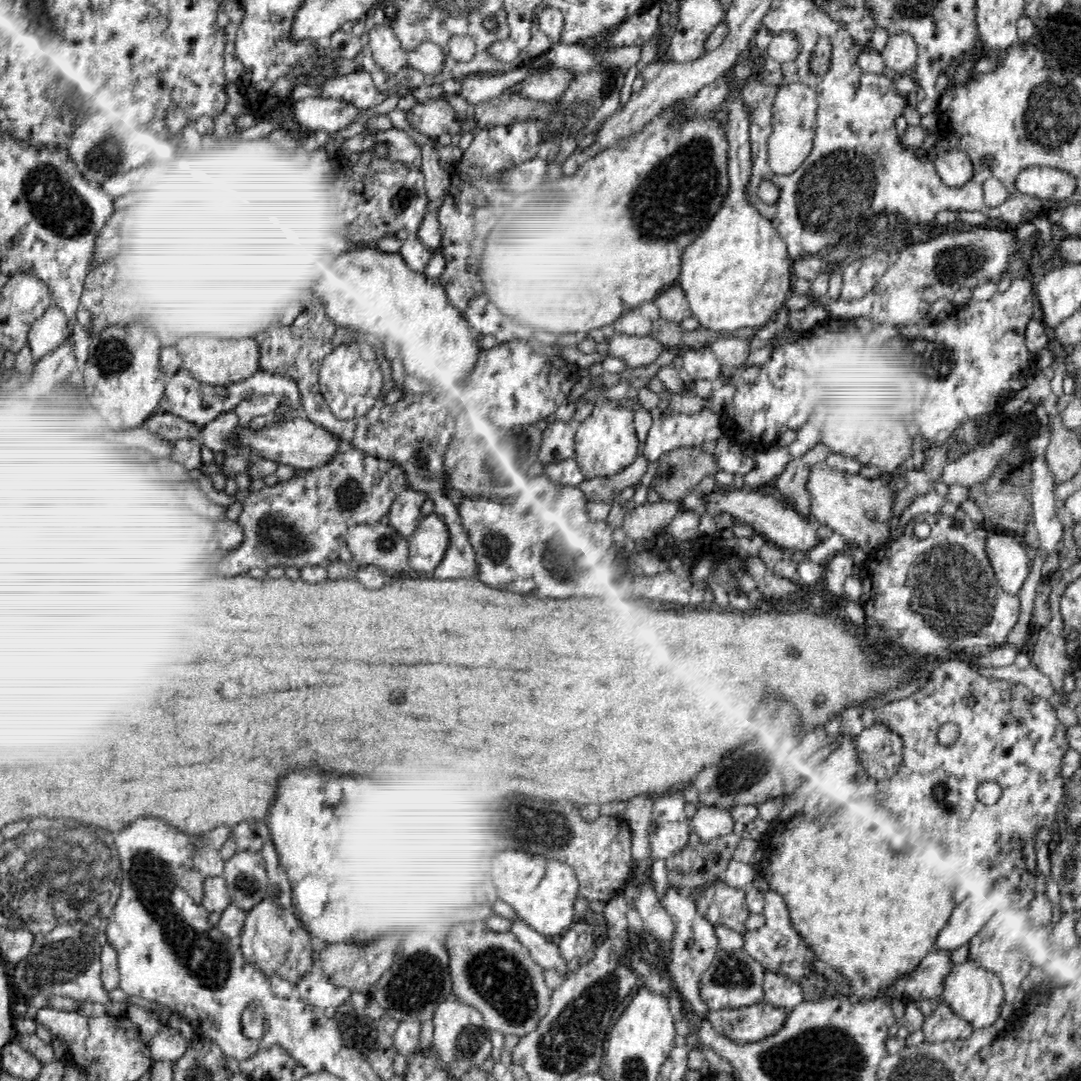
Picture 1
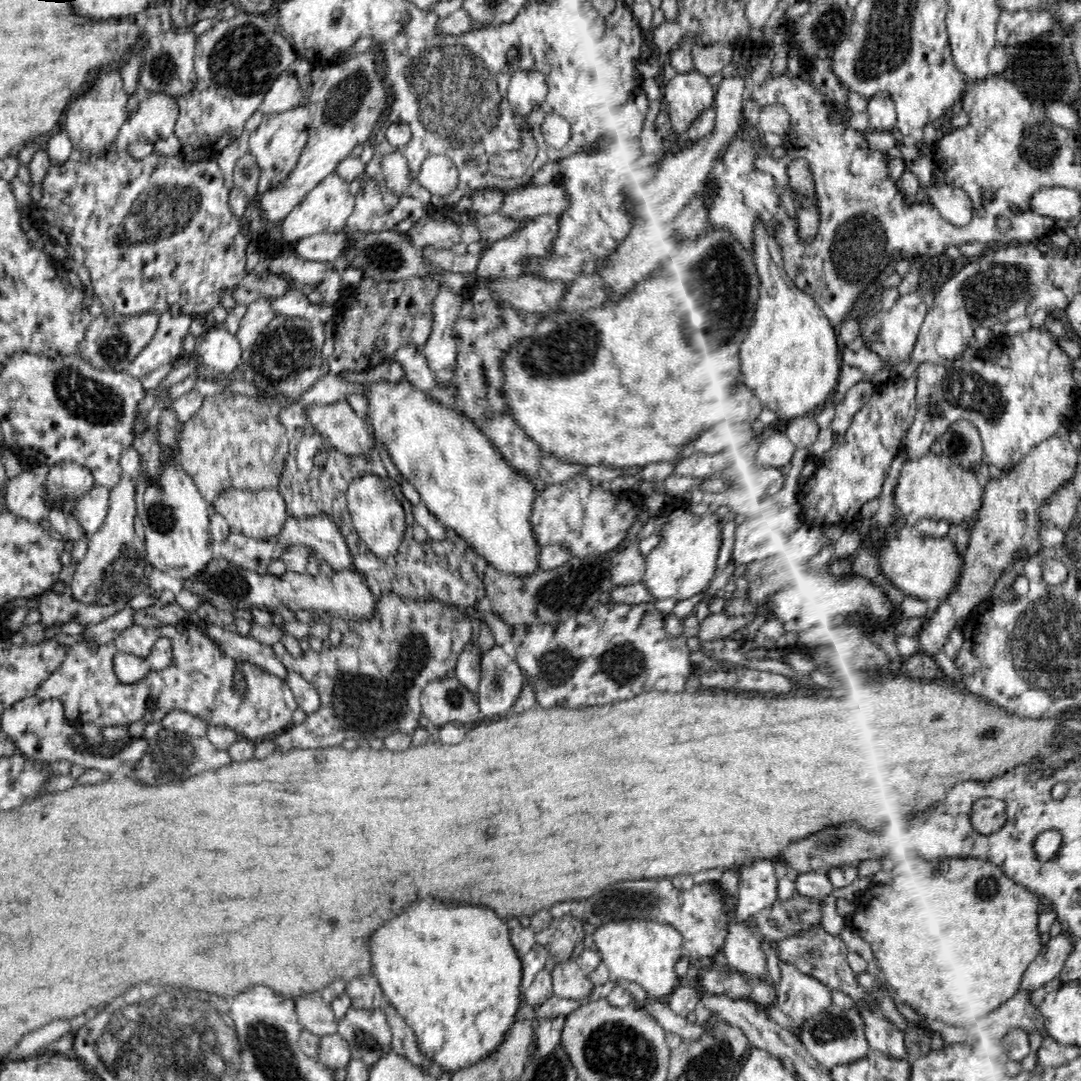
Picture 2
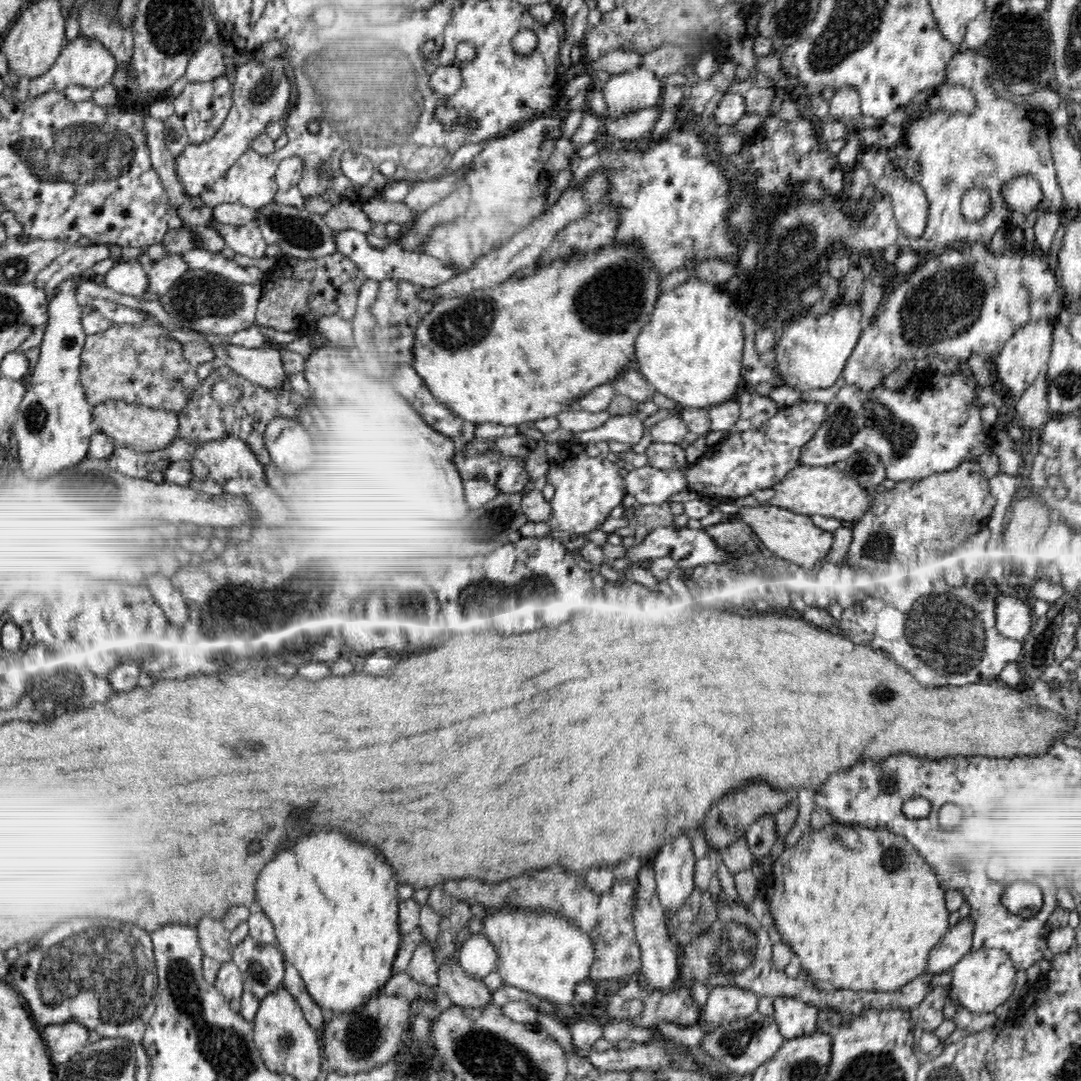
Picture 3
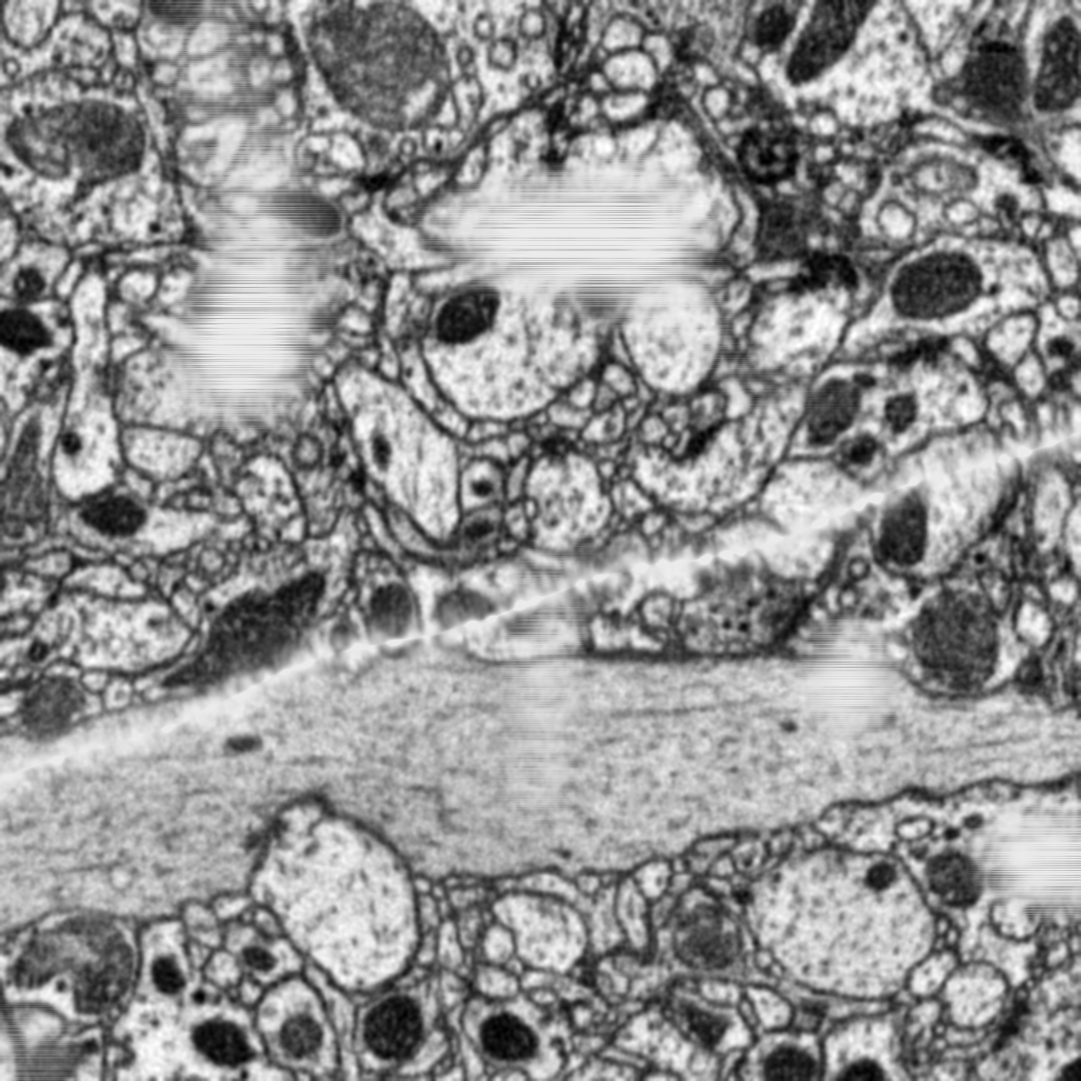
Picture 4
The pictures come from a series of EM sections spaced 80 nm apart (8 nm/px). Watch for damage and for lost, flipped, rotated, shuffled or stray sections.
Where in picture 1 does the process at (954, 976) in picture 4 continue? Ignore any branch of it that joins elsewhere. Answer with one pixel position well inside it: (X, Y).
(974, 993)

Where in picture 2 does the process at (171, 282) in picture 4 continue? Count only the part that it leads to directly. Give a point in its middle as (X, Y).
(258, 316)

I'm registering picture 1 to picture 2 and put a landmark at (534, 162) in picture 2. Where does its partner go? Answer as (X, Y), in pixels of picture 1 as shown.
(525, 50)

